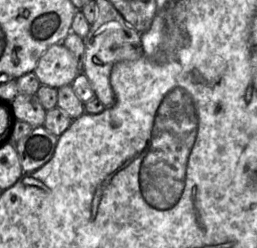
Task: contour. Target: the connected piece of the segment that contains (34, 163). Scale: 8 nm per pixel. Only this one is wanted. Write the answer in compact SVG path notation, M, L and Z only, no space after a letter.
M44 126L34 128L28 135L16 142L24 173L33 172L46 164L53 156L58 137Z

